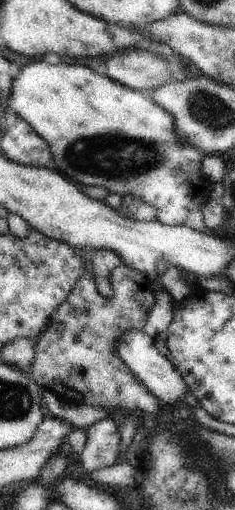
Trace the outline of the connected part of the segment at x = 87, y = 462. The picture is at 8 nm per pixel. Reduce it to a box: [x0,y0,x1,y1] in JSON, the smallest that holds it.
[79,418,120,473]

